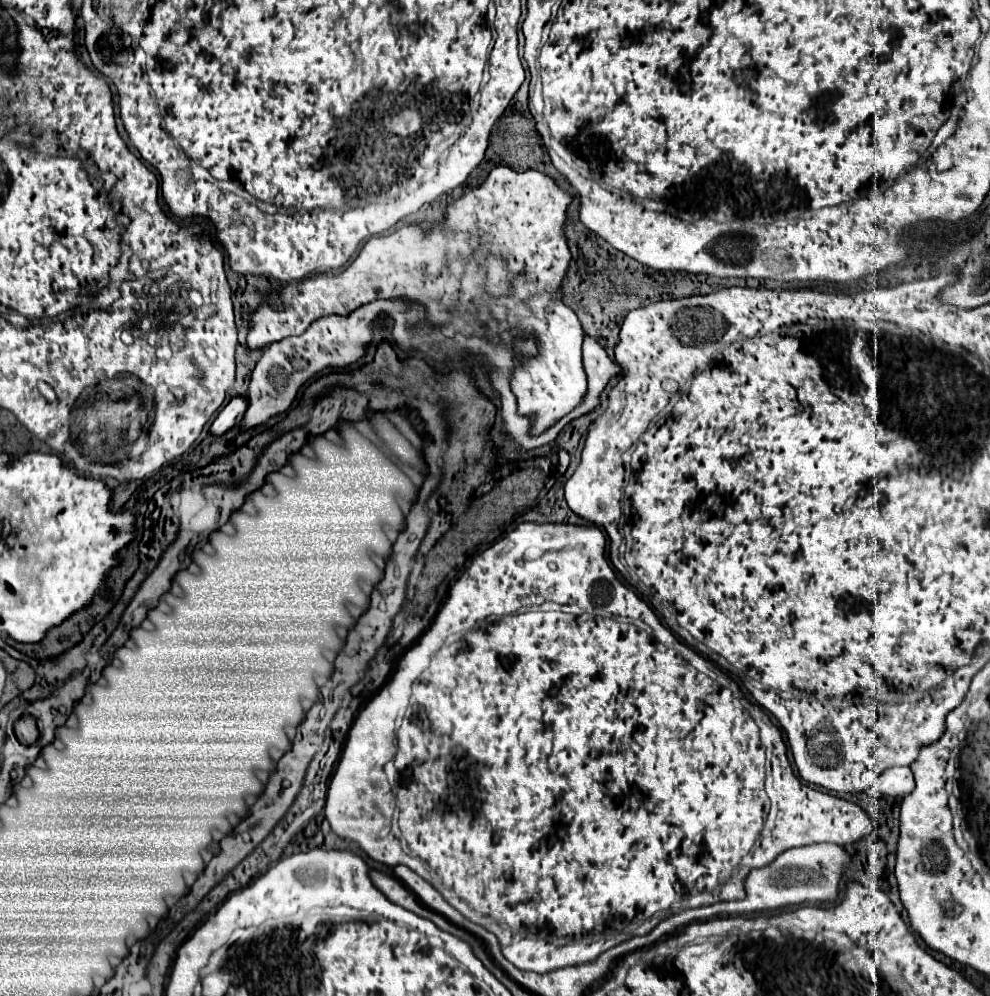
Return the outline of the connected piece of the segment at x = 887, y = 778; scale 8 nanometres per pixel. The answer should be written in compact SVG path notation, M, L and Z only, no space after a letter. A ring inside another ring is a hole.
M891 767L879 775L873 789L883 797L905 797L913 791L913 773L909 767Z

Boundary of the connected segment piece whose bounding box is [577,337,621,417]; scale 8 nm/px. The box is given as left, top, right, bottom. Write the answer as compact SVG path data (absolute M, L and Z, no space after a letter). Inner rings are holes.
M585 337L583 359L585 359L585 371L589 375L589 395L585 397L585 403L577 411L579 417L599 407L601 393L605 391L609 381L621 373L621 367L607 355L605 347L601 347L601 343L597 343L597 339L593 337Z

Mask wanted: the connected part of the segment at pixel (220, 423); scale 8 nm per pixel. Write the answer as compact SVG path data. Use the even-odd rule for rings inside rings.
M235 397L235 399L231 399L231 401L223 407L223 411L217 415L217 419L211 423L209 435L213 435L213 437L225 435L231 427L235 427L235 425L243 419L245 407L247 407L247 399L245 399L245 397Z

